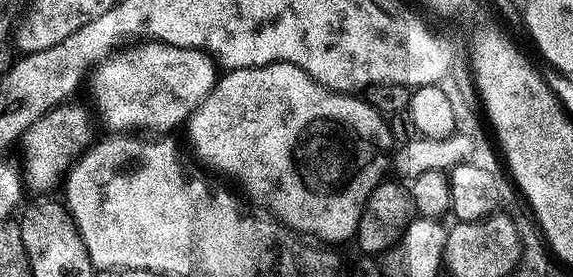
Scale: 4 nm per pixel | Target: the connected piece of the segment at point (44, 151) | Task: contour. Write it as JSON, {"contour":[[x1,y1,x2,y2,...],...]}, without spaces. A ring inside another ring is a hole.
{"contour":[[64,103,51,109,37,123,31,125,19,140,19,148,25,155,23,183,26,190,28,187,39,193,35,195,46,194,43,192,51,190,58,182,60,184,90,144,89,117,81,106,71,104]]}

